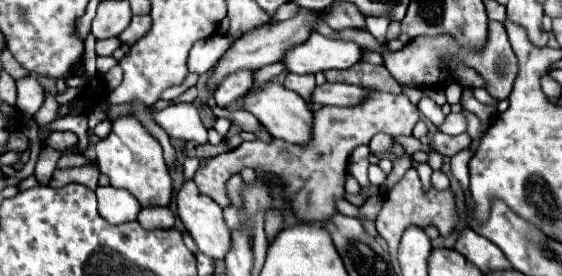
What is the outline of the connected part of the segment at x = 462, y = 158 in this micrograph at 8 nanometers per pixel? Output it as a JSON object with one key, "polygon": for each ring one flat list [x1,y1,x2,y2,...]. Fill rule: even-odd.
{"polygon":[[464,149,462,153,452,157,452,173,464,187,464,193,468,191,468,161,470,161,470,157,472,157,470,149]]}

